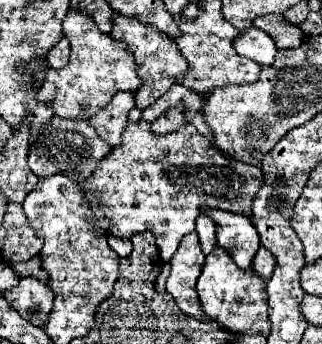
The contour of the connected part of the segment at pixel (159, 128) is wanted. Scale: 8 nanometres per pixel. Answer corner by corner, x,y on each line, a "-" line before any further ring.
171,108
171,110
167,110
167,114
163,114
161,118
157,118
153,122
153,132
157,132
157,134
173,132
173,130
179,130
181,124
187,124
187,118
183,116
181,108

